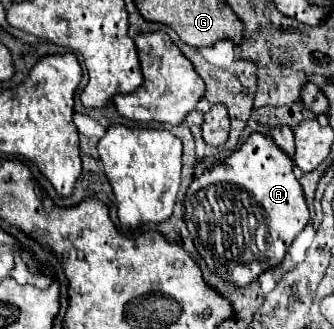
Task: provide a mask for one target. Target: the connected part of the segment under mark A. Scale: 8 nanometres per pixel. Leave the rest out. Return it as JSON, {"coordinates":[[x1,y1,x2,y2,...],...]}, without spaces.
{"coordinates":[[252,133,228,159,192,181,192,185,196,181,228,181,228,189,226,185,222,189,188,189,184,199,184,221,196,251,222,281,246,287,260,273,280,265,294,237,308,223,310,213,292,167,292,159,270,137]]}

